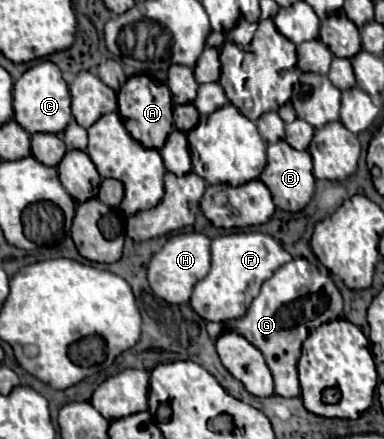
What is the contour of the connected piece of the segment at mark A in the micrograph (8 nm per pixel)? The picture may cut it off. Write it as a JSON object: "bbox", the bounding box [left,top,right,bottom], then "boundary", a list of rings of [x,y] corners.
{"bbox":[117,75,173,149],"boundary":[[[133,75],[119,89],[117,101],[119,115],[133,139],[137,139],[143,147],[161,149],[167,135],[173,131],[173,99],[167,85],[149,75]]]}

